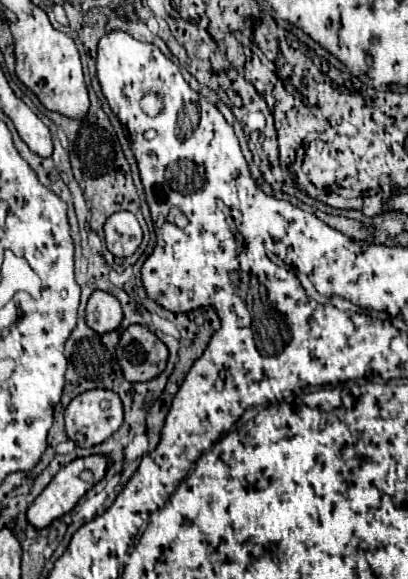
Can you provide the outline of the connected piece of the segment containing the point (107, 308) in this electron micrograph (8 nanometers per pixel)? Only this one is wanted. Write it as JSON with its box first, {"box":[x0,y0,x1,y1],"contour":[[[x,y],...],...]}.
{"box":[86,290,122,334],"contour":[[[96,290],[86,306],[86,322],[98,334],[114,332],[122,322],[120,302],[112,294]]]}

